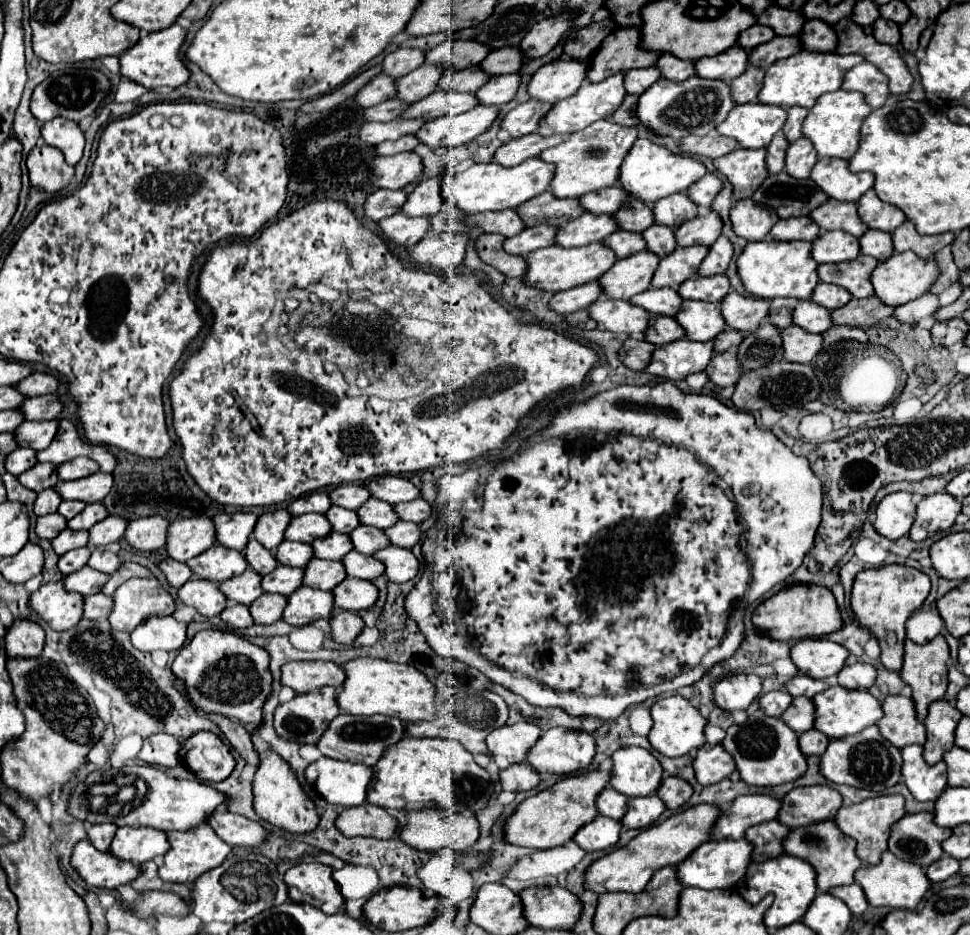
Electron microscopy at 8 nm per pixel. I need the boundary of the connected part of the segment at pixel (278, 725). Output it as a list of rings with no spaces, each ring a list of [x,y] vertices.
[[[321,687],[313,693],[295,695],[291,701],[281,703],[275,709],[273,727],[279,737],[303,743],[317,743],[325,725],[339,715],[335,703],[335,689]]]

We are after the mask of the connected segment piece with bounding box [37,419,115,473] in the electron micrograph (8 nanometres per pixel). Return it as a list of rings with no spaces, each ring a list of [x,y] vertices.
[[[61,419],[59,431],[57,431],[53,443],[47,449],[37,453],[37,461],[41,461],[41,463],[49,461],[53,465],[61,465],[61,463],[67,463],[81,455],[97,461],[101,471],[105,471],[105,473],[111,473],[115,469],[115,457],[105,447],[95,447],[93,443],[83,441],[79,437],[77,425],[73,421]]]

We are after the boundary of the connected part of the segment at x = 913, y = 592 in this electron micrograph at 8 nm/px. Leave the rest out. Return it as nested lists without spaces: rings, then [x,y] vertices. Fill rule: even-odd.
[[[887,565],[881,569],[869,569],[861,571],[855,577],[853,591],[851,591],[851,609],[855,617],[859,619],[861,627],[865,627],[871,635],[877,637],[881,645],[881,663],[891,669],[899,671],[903,665],[903,641],[905,641],[905,621],[907,617],[921,607],[921,603],[927,599],[931,589],[929,577],[913,567],[905,565]],[[885,633],[895,633],[895,643],[889,645],[885,639]]]

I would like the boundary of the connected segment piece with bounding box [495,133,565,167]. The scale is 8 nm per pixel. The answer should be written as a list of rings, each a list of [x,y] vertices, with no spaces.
[[[539,133],[533,135],[525,135],[525,137],[517,137],[511,139],[507,143],[503,143],[497,151],[495,151],[495,161],[507,167],[515,167],[519,163],[523,163],[525,159],[531,157],[539,157],[541,151],[555,147],[559,143],[563,143],[565,137],[563,135],[551,135],[551,137],[543,137]]]

